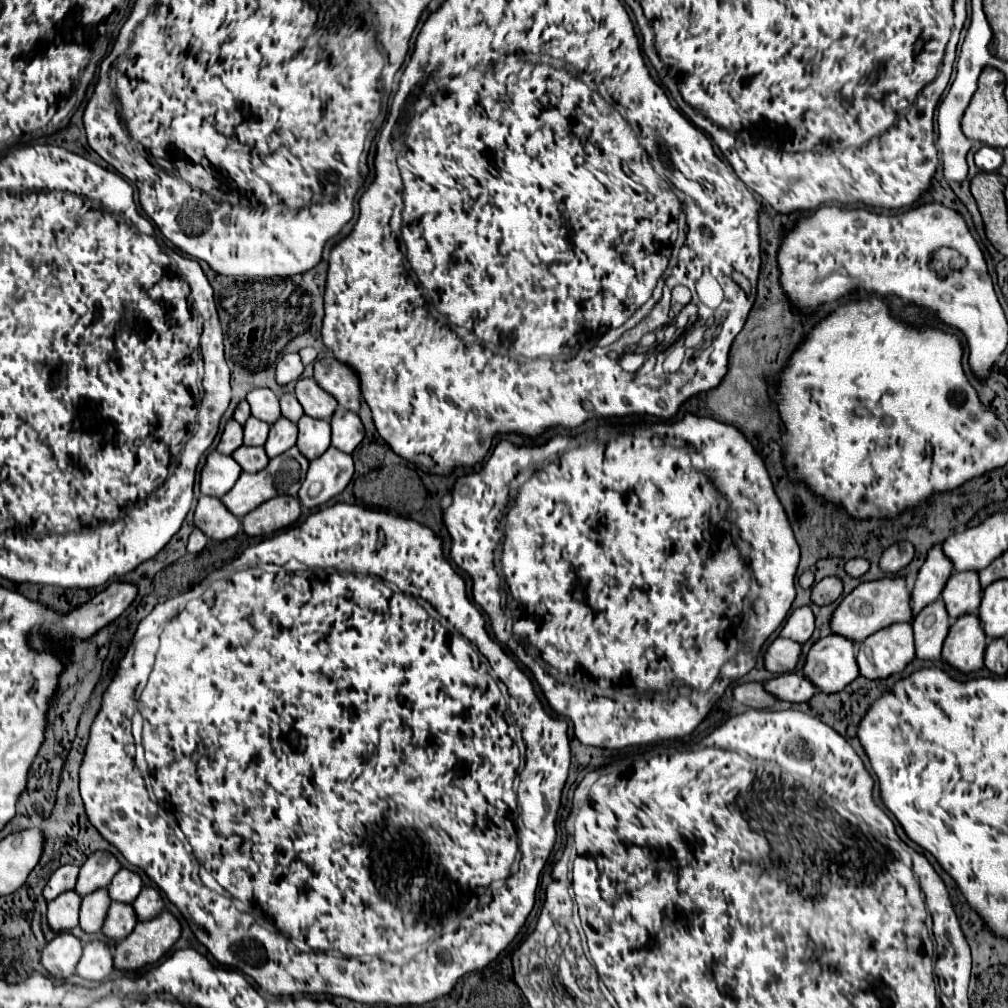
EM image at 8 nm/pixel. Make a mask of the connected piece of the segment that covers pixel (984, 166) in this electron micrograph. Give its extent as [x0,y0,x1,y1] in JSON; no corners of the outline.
[974,145,1002,171]

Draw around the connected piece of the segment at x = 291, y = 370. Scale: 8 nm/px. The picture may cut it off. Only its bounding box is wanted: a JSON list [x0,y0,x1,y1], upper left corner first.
[274,353,304,385]

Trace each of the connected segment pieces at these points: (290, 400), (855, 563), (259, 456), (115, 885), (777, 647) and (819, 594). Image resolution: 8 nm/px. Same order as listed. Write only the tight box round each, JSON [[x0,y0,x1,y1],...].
[[280,393,304,423],[844,559,868,577],[232,447,268,473],[108,869,142,903],[764,637,800,675],[810,577,842,605]]

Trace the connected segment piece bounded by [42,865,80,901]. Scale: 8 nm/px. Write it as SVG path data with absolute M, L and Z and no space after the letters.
M66 865L66 867L60 867L58 871L52 873L52 877L48 879L42 895L46 901L52 901L56 899L58 895L66 893L66 891L72 891L74 885L76 885L76 877L78 877L78 867L76 865Z

